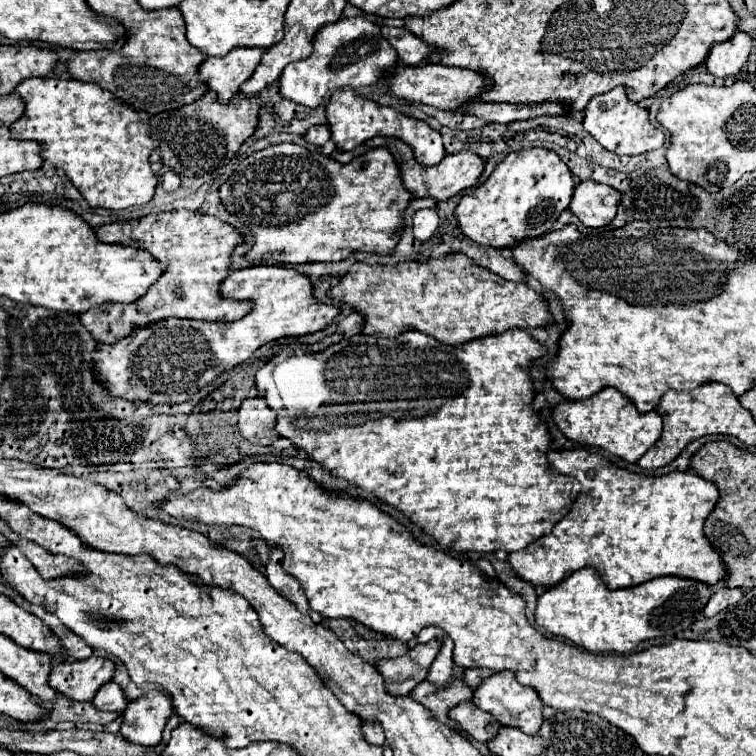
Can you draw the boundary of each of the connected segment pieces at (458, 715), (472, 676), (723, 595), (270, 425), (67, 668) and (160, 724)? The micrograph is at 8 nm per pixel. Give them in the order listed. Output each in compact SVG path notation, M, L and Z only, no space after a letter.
M471 701L459 703L457 707L453 707L449 711L449 719L455 721L465 733L469 733L479 743L487 743L489 739L493 739L501 727L493 715L481 711Z
M465 669L463 675L465 675L465 681L471 685L471 689L475 689L483 679L487 679L493 671L491 669Z
M717 587L713 597L707 601L705 609L703 609L703 615L705 617L711 617L711 615L717 615L719 611L723 611L725 607L737 603L739 599L743 597L743 591L741 589L727 589L727 587Z
M263 397L245 399L239 415L239 431L249 443L257 445L273 445L281 435L275 431L275 417L277 413L267 407Z
M91 655L83 661L63 661L59 665L53 665L49 683L67 699L91 701L95 697L95 691L111 681L113 671L113 661Z
M149 691L127 705L119 733L141 745L159 745L169 717L171 699L161 691Z

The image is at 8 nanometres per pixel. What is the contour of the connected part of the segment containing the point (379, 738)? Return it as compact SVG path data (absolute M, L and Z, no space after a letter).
M365 721L365 737L373 745L383 745L385 743L385 733L383 733L381 723L377 723L377 721Z

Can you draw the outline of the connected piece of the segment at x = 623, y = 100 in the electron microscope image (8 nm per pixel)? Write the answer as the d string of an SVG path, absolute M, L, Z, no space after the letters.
M615 87L603 95L595 95L585 107L585 129L607 149L617 155L641 155L663 147L663 131L649 121L649 111L627 99L625 87Z

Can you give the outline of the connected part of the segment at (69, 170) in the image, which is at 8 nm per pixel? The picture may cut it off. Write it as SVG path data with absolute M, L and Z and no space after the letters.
M25 79L15 91L27 105L23 117L11 125L13 139L33 139L41 145L41 157L63 169L73 185L81 191L91 207L103 207L111 211L127 209L131 205L147 205L157 187L157 175L151 171L151 153L159 143L149 135L149 115L137 111L101 89L95 83L83 83L75 79Z

